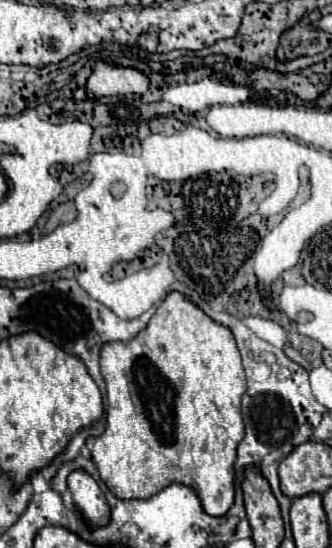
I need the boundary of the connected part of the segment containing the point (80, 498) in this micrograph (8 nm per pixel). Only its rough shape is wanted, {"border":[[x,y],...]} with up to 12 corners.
{"border":[[86,471],[70,473],[68,489],[92,527],[110,523],[108,501]]}

